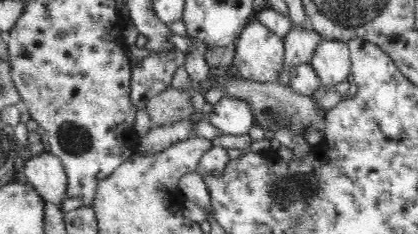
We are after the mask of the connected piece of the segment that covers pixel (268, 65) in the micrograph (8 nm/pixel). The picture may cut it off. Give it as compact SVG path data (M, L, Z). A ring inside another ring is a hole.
M254 16L236 40L235 57L232 65L237 68L240 76L244 79L260 83L275 83L277 77L280 76L280 71L284 69L284 56L284 40L269 31L267 26L264 26Z

